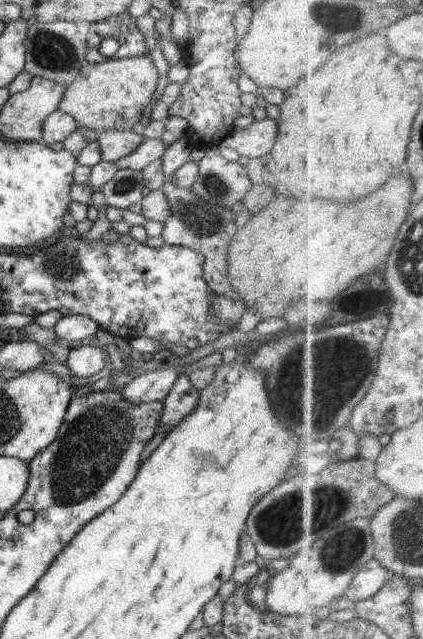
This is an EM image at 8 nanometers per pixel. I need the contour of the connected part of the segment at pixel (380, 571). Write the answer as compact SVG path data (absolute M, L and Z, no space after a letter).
M374 559L358 573L356 580L348 588L345 598L359 602L378 594L392 578L392 572L379 559Z

